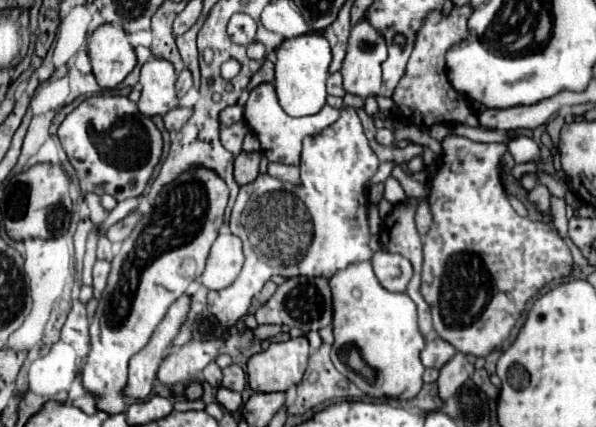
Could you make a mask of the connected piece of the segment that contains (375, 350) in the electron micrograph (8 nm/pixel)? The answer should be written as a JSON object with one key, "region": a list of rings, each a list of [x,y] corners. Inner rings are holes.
{"region":[[[354,263],[344,271],[338,271],[332,279],[334,297],[334,345],[332,363],[346,375],[356,387],[370,397],[412,399],[422,389],[424,365],[420,363],[420,351],[424,349],[424,337],[416,323],[416,305],[406,293],[386,291],[374,271],[372,263]],[[352,351],[358,351],[360,363],[354,369],[348,365]]]}

